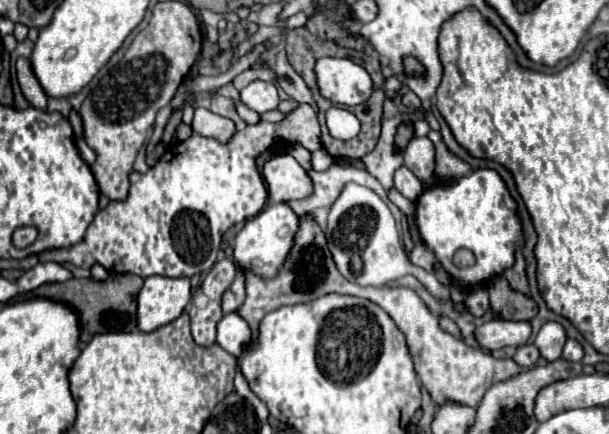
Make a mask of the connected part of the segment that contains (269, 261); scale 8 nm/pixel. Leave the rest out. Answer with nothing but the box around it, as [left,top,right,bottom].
[233,204,299,278]

